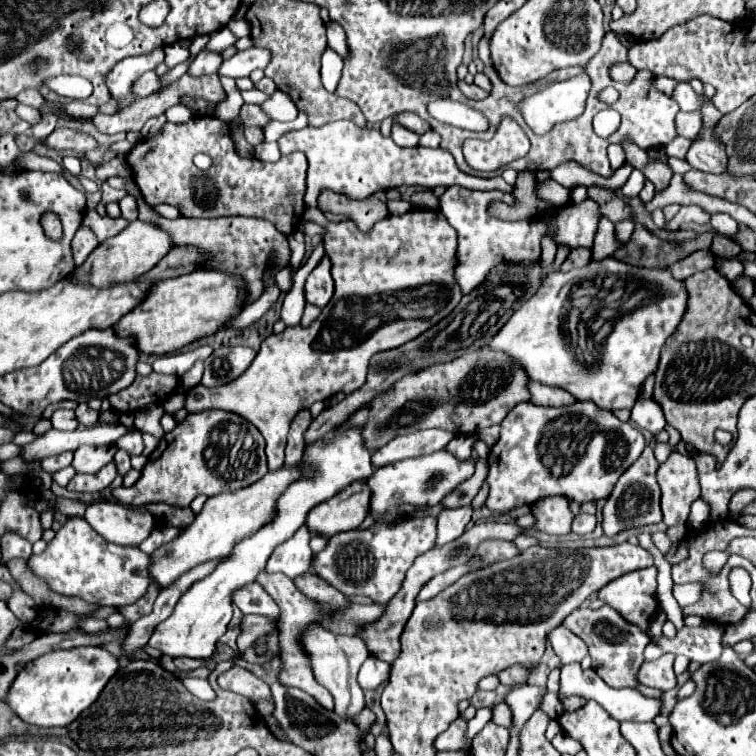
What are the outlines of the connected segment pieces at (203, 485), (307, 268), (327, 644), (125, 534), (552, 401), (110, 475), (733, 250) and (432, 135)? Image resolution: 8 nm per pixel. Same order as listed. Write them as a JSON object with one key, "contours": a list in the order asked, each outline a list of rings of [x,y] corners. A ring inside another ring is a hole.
{"contours":[[[[203,410],[197,414],[187,414],[187,418],[181,420],[173,432],[165,434],[149,456],[137,484],[131,488],[117,488],[113,490],[113,496],[123,504],[133,506],[151,502],[189,506],[199,494],[215,496],[221,492],[239,490],[251,486],[267,472],[265,440],[251,422],[227,410]]],[[[319,244],[311,258],[295,272],[293,276],[293,286],[289,290],[289,294],[285,296],[285,302],[283,302],[283,308],[281,308],[281,320],[287,324],[287,326],[295,326],[299,324],[301,320],[301,314],[303,314],[303,308],[305,308],[305,296],[303,296],[303,284],[309,276],[309,272],[319,264],[319,260],[323,258],[325,250],[323,250],[323,244]]],[[[311,624],[299,636],[299,644],[303,646],[303,650],[307,650],[309,666],[313,670],[315,680],[319,684],[323,684],[333,694],[335,712],[341,718],[357,716],[365,706],[363,704],[363,690],[357,684],[357,672],[359,672],[361,664],[365,662],[365,658],[369,656],[363,640],[355,638],[355,636],[337,636],[337,634],[331,634],[327,628],[319,626],[319,624]]],[[[111,502],[89,504],[83,518],[107,542],[113,542],[119,546],[141,544],[155,526],[153,514],[149,514],[145,508],[127,510],[127,508],[111,504]]],[[[529,382],[529,390],[531,390],[531,402],[533,404],[541,404],[541,406],[569,406],[573,402],[577,402],[577,398],[573,394],[569,394],[563,388],[555,388],[555,386],[547,386],[541,382]]],[[[107,464],[105,468],[101,468],[97,474],[75,474],[73,480],[67,484],[67,490],[73,490],[73,492],[101,492],[105,490],[117,476],[117,470],[115,470],[115,464]]],[[[715,236],[713,238],[713,244],[711,244],[711,250],[717,254],[717,256],[737,256],[741,252],[741,246],[737,242],[733,242],[731,238],[727,236]]],[[[429,130],[425,134],[420,136],[419,145],[429,147],[429,148],[438,148],[440,146],[441,138],[438,133],[433,130]]]]}

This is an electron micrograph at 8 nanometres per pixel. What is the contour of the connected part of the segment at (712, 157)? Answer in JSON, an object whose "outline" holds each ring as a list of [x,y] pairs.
{"outline":[[[701,128],[685,158],[695,170],[709,174],[723,174],[729,160],[723,142],[715,134],[715,128]]]}

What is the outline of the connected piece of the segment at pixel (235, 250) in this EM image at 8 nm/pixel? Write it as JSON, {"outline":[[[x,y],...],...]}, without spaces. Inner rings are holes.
{"outline":[[[109,178],[107,180],[111,188],[123,190],[131,196],[137,198],[139,204],[139,220],[145,222],[155,222],[161,228],[165,228],[173,242],[179,244],[193,244],[193,246],[201,246],[209,252],[215,252],[215,256],[211,260],[207,260],[207,268],[209,270],[225,270],[225,272],[233,272],[233,274],[241,274],[247,286],[247,302],[253,302],[261,296],[263,292],[263,272],[265,266],[269,262],[275,264],[275,270],[281,270],[283,266],[289,264],[289,246],[287,246],[287,238],[267,220],[261,218],[245,218],[245,216],[227,216],[227,218],[215,218],[215,220],[199,220],[199,218],[177,218],[177,220],[167,220],[163,216],[159,216],[157,212],[153,212],[153,208],[149,208],[147,204],[141,204],[141,196],[137,192],[137,186],[133,180],[129,178]],[[275,252],[275,256],[271,258],[271,254]]]}

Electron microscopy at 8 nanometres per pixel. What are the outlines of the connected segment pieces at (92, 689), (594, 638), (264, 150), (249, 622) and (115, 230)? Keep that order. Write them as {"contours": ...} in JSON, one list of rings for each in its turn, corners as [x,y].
{"contours":[[[[79,646],[71,650],[55,650],[27,662],[7,694],[7,704],[29,724],[67,726],[99,698],[103,686],[107,686],[119,668],[119,658],[105,648]]],[[[609,606],[599,610],[577,608],[563,620],[563,626],[589,646],[593,668],[603,678],[603,682],[613,688],[635,688],[639,684],[637,672],[643,664],[643,650],[651,642],[651,638],[643,630],[639,630],[639,626],[627,622],[623,616],[619,616],[619,612],[611,610]]],[[[263,142],[263,144],[255,146],[255,156],[263,162],[277,162],[281,158],[281,152],[275,142]]],[[[243,616],[239,628],[241,628],[241,634],[237,638],[237,646],[239,646],[241,652],[247,650],[247,648],[251,648],[251,644],[261,634],[275,632],[275,626],[271,622],[267,622],[267,618],[263,618],[263,616]]],[[[89,210],[89,212],[85,214],[85,218],[83,218],[83,224],[89,226],[91,230],[95,230],[99,242],[103,242],[103,240],[119,234],[129,222],[127,222],[125,218],[109,218],[109,216],[97,214],[95,210]]]]}

